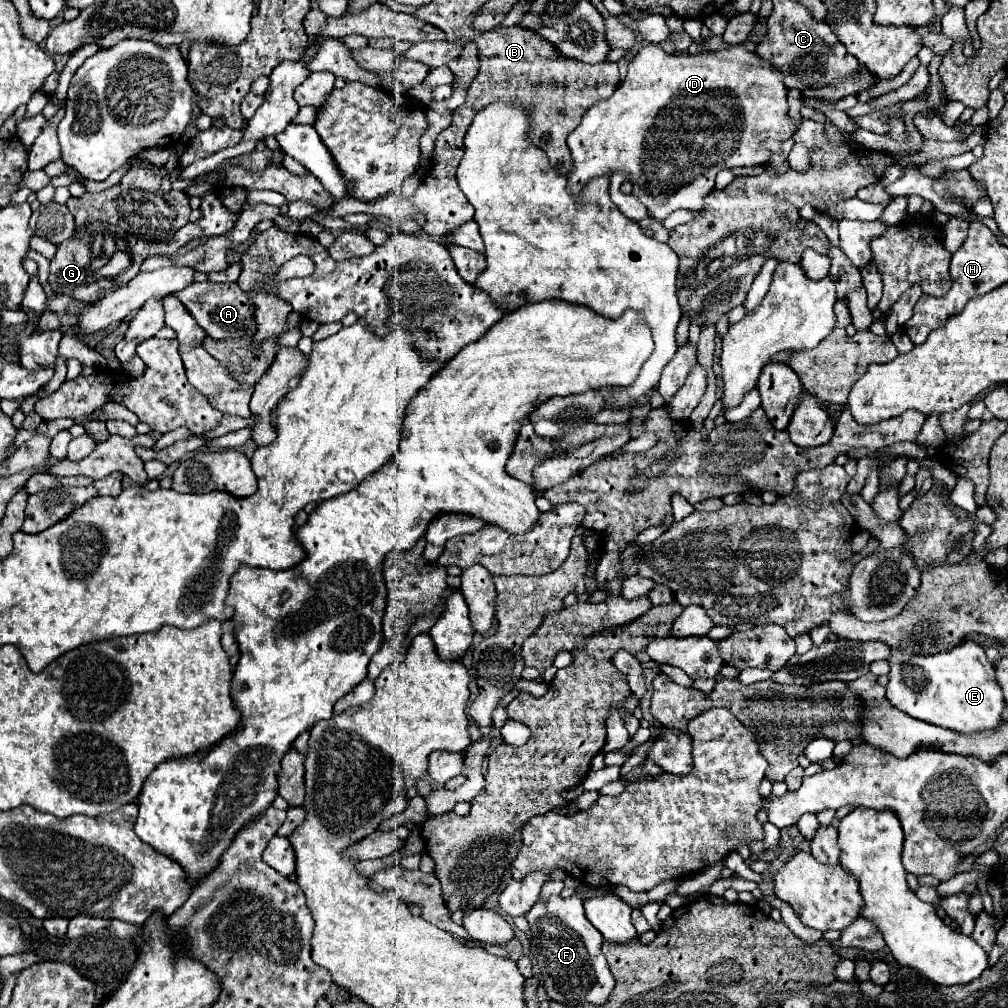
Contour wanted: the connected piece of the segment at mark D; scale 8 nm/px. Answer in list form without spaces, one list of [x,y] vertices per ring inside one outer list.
[[[645,46],[631,60],[627,76],[613,96],[591,106],[577,130],[569,134],[567,146],[571,150],[573,168],[569,172],[567,192],[581,198],[591,178],[627,172],[631,176],[633,196],[641,204],[647,204],[651,218],[665,220],[679,208],[699,212],[721,170],[741,166],[741,162],[749,162],[749,166],[763,164],[769,160],[763,142],[769,138],[785,142],[795,130],[797,126],[789,118],[783,76],[745,46],[699,52],[695,56],[667,54],[661,46]]]

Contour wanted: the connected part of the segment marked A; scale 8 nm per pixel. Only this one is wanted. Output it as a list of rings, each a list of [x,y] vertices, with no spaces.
[[[195,282],[187,286],[185,290],[177,292],[177,298],[183,300],[185,308],[193,314],[197,324],[205,328],[207,336],[213,340],[223,338],[241,338],[247,334],[253,334],[257,330],[255,318],[253,318],[253,306],[247,302],[245,292],[237,284],[217,284],[217,282]]]

